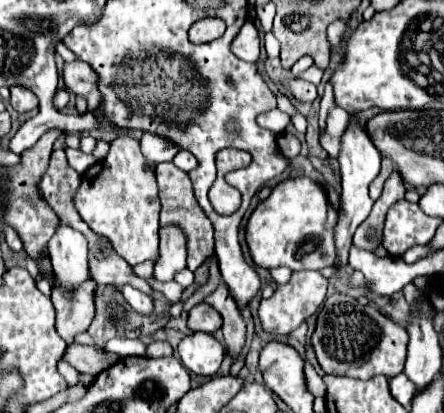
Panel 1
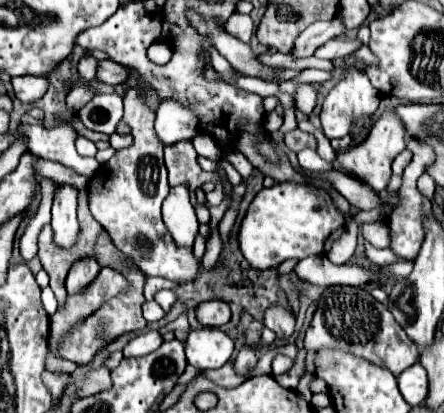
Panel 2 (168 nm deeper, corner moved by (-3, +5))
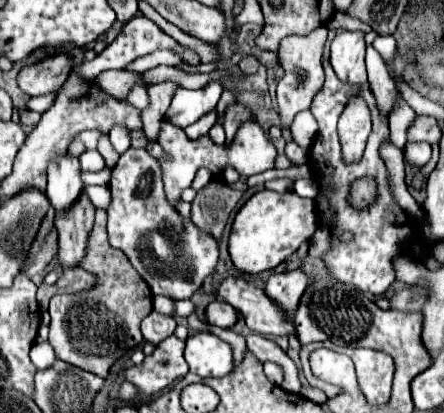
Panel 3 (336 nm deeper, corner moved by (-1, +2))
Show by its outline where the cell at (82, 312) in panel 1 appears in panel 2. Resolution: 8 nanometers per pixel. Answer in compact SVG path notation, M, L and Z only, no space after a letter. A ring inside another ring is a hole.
M84 258L80 262L74 262L74 266L70 268L68 278L66 278L68 296L76 296L76 294L84 292L94 282L98 272L100 272L100 266L94 258Z

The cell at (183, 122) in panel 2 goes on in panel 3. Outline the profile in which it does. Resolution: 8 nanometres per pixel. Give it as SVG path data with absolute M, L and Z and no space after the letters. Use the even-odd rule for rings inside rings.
M210 81L206 87L196 89L196 91L178 89L178 93L174 93L172 105L166 111L164 119L184 129L184 125L198 121L198 117L202 117L210 109L214 109L222 91L224 91L224 87L218 81Z

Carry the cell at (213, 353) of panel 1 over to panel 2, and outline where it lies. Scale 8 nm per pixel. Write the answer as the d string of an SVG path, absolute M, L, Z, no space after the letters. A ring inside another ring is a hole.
M220 328L192 330L184 346L188 362L198 370L220 368L230 360L234 352L234 342Z

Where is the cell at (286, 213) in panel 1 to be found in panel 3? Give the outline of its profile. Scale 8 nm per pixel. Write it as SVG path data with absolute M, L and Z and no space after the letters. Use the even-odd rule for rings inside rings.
M262 189L254 193L234 217L232 231L230 231L230 245L228 245L230 259L236 265L236 269L244 273L262 273L266 269L274 269L284 259L288 259L306 239L314 235L314 231L316 231L316 201L314 199L304 199L296 195L294 191L276 193L276 191Z

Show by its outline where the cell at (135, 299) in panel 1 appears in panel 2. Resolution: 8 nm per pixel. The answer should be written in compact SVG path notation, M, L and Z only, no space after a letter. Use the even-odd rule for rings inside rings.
M152 300L152 302L144 302L142 310L144 310L144 318L146 318L148 322L156 322L156 320L160 320L160 318L164 316L164 310L162 310L154 300Z

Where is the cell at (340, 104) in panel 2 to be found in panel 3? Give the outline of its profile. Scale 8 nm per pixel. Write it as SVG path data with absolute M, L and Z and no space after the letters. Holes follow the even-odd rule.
M338 31L332 41L330 63L342 81L366 83L364 65L364 33L362 31Z

